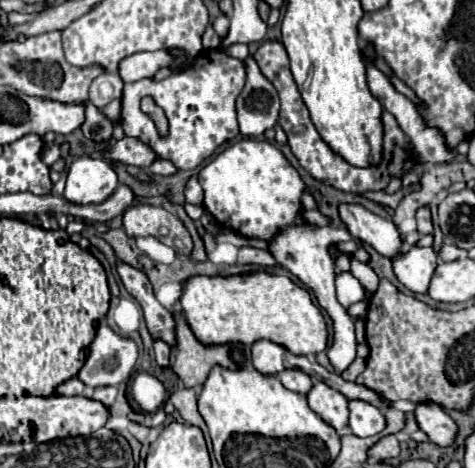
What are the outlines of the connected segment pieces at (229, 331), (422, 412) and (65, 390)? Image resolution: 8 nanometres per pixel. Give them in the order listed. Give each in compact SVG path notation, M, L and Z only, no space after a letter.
M256 271L234 277L188 277L180 295L180 313L202 345L252 345L268 339L292 355L316 355L328 343L326 321L318 305L306 289L294 285L286 275Z
M432 403L416 405L416 419L420 429L430 437L432 443L440 447L450 447L456 439L458 425L452 421L452 417L440 407Z
M74 377L74 379L68 379L62 385L58 385L54 393L56 395L82 395L84 393L84 385L82 385L82 381L78 377Z

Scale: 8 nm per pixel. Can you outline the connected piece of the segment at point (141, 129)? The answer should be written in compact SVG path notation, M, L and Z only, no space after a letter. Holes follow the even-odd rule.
M220 49L202 51L192 65L188 65L180 73L172 73L164 81L142 79L136 83L126 83L122 95L120 125L126 137L136 137L144 141L152 149L156 149L160 159L172 161L176 169L196 169L222 143L238 135L234 101L244 87L244 79L246 79L246 71L242 61L224 55ZM146 95L150 95L166 113L168 119L166 137L158 133L154 121L140 109L140 99Z

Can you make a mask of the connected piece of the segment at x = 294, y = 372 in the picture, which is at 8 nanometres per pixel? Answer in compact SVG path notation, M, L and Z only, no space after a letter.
M288 369L284 373L278 375L278 379L282 381L282 385L294 393L300 395L308 395L308 391L312 389L312 379L306 373L300 373L300 369Z

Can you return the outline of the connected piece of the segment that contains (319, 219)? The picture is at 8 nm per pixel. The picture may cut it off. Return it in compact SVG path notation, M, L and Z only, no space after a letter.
M304 209L304 218L308 223L316 224L318 226L328 226L330 224L330 220L322 215L318 210Z

